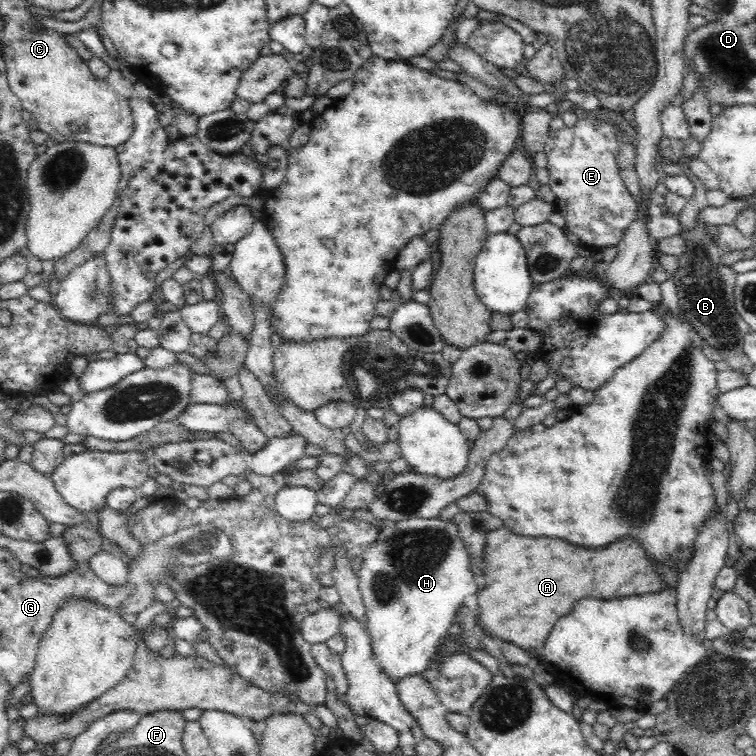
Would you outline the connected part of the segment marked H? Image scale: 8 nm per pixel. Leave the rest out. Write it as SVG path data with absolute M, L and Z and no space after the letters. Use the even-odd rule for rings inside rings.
M414 516L398 520L392 526L386 525L378 529L376 540L366 548L360 561L358 586L365 604L373 655L390 681L423 673L437 650L440 638L447 634L448 628L455 622L456 613L465 604L466 596L476 595L480 590L470 569L474 560L459 535L458 525L452 518L442 520L439 516Z

